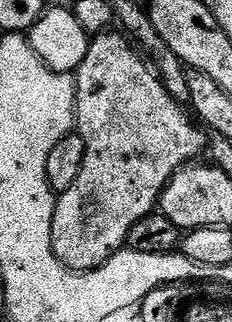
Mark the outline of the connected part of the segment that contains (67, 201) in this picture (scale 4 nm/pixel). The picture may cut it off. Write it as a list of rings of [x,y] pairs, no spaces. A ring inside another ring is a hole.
[[[104,33],[102,35],[96,35],[90,40],[88,53],[85,54],[85,59],[82,61],[79,69],[74,72],[75,131],[81,137],[81,141],[85,147],[85,161],[81,165],[81,173],[77,173],[77,181],[73,181],[73,185],[69,185],[69,189],[65,189],[58,198],[56,198],[59,199],[56,203],[54,200],[53,210],[49,215],[49,230],[51,232],[53,253],[57,257],[57,261],[61,261],[66,265],[68,271],[76,273],[92,271],[98,267],[103,267],[118,251],[124,250],[127,238],[129,237],[129,229],[133,229],[133,225],[137,225],[137,221],[141,221],[147,215],[152,214],[152,212],[160,206],[163,190],[167,187],[167,182],[172,179],[175,172],[183,170],[183,168],[188,166],[192,161],[198,160],[195,158],[197,158],[202,151],[204,154],[205,151],[205,143],[203,147],[204,132],[196,126],[192,116],[188,114],[184,106],[178,103],[178,101],[166,91],[162,80],[149,66],[148,60],[144,58],[122,34],[119,34],[120,36],[111,34],[112,33]]]

